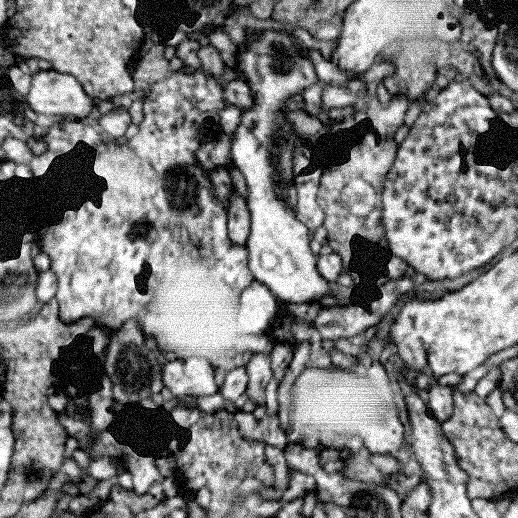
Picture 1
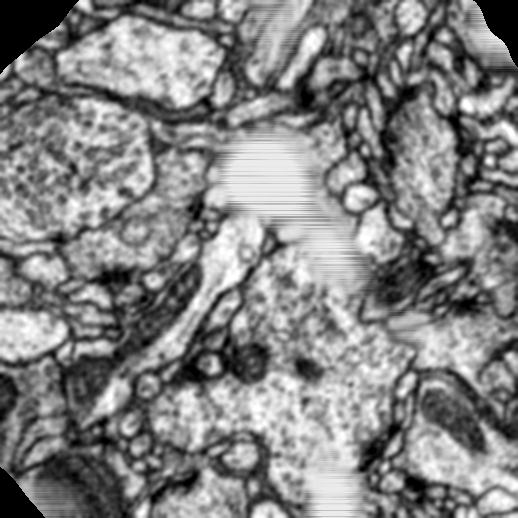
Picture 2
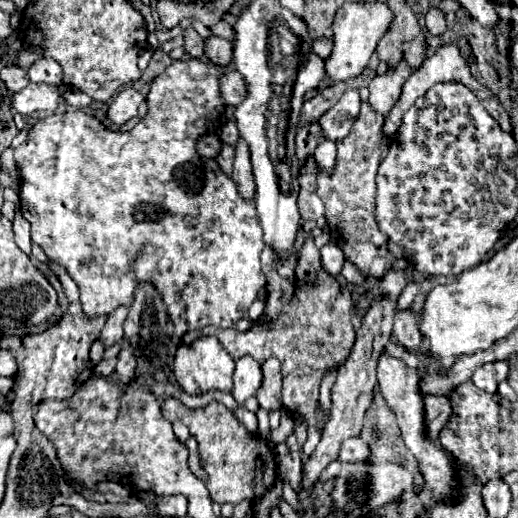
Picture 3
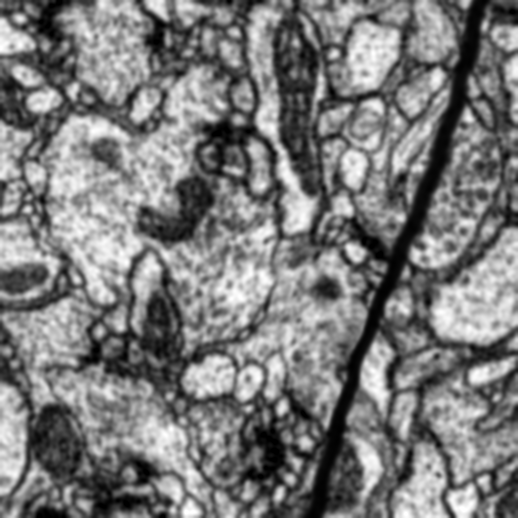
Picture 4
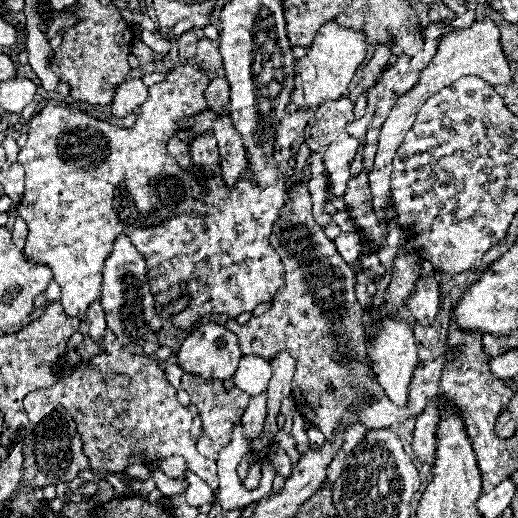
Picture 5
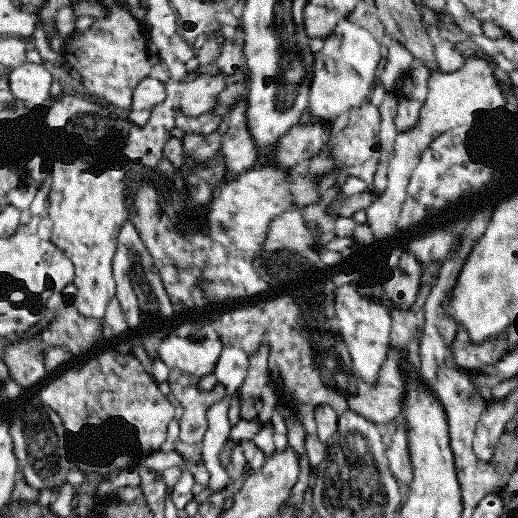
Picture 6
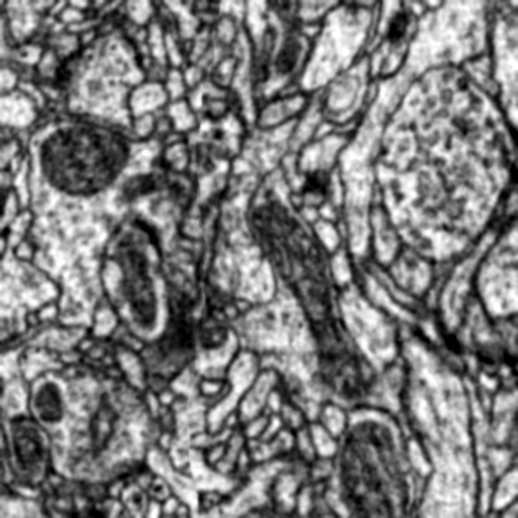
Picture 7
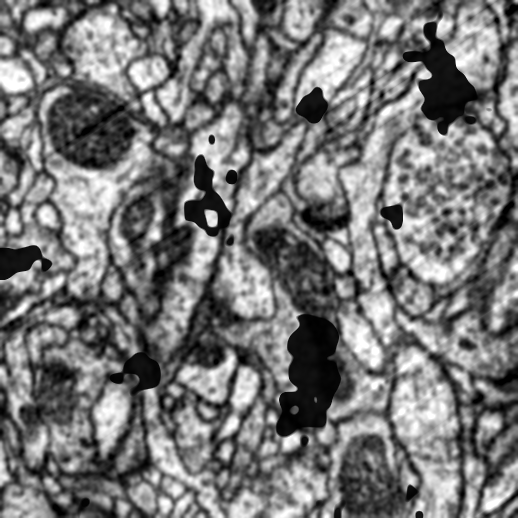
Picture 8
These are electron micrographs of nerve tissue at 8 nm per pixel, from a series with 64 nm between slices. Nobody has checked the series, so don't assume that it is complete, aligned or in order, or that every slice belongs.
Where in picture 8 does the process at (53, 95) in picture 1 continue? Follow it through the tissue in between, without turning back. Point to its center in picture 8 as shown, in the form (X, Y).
(14, 77)

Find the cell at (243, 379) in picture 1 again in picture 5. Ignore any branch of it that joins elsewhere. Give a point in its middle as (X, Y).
(253, 376)

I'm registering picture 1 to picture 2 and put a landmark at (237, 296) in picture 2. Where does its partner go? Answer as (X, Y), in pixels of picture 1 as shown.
(239, 224)

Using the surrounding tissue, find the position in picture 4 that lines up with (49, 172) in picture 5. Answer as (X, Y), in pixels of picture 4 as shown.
(71, 171)

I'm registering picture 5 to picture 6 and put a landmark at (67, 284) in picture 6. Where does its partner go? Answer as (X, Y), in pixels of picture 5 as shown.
(50, 287)

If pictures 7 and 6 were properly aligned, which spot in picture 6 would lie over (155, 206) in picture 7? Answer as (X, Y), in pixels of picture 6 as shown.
(148, 198)

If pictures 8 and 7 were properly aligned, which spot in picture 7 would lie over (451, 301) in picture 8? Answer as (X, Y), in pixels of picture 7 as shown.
(454, 277)

